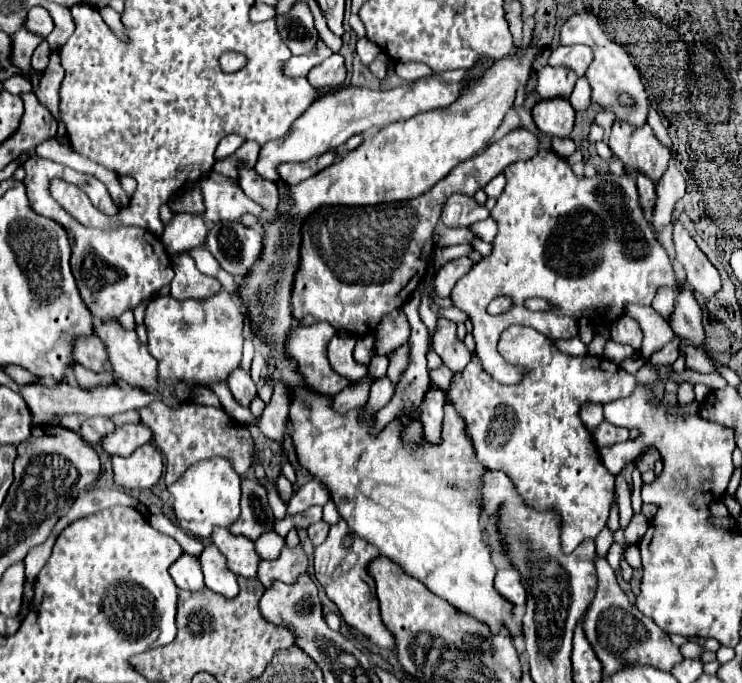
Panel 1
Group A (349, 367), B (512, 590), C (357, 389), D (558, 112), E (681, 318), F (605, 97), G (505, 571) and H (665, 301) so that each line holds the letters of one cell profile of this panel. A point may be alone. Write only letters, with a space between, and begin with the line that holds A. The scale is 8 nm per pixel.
A
B G
C
D
E
F
H

